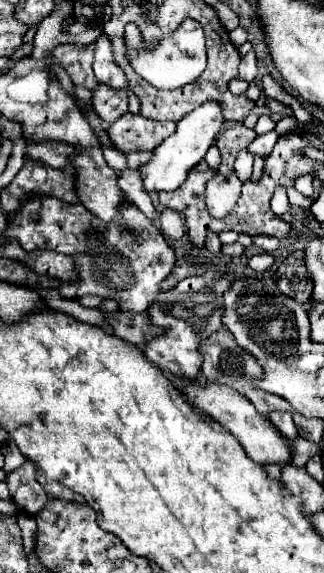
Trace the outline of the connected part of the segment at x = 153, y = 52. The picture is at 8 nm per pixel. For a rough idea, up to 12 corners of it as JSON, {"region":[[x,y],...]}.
{"region":[[184,20],[146,48],[134,23],[124,46],[154,88],[174,90],[206,68],[204,30]]}

